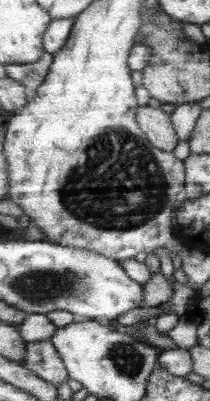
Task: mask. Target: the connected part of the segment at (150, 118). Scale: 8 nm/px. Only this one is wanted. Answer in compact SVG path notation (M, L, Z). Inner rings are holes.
M157 104L141 106L137 111L137 122L147 135L148 142L157 146L157 149L172 152L175 147L179 146L180 137L177 135L169 113L161 110Z

